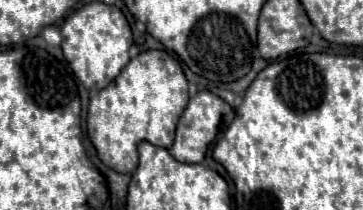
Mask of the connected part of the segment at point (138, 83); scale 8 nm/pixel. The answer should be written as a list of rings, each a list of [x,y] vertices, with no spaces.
[[[166,50],[140,52],[126,64],[126,68],[116,76],[116,80],[112,80],[104,90],[96,92],[90,99],[86,128],[88,128],[88,136],[92,144],[98,150],[98,158],[116,172],[122,172],[122,174],[134,172],[138,164],[138,152],[136,152],[138,142],[148,140],[154,146],[170,148],[174,144],[176,122],[180,118],[180,112],[184,112],[186,104],[188,104],[188,80],[178,60]]]

